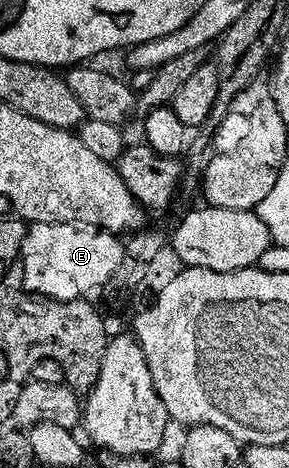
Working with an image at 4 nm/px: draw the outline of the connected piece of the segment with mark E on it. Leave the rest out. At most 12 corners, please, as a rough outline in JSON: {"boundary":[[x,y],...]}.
{"boundary":[[94,224],[30,231],[27,288],[62,302],[106,287],[124,243]]}

